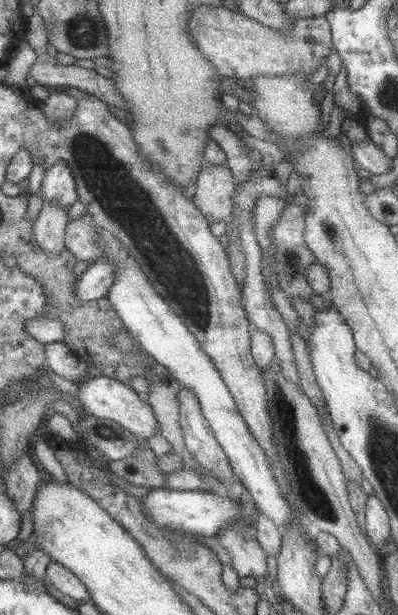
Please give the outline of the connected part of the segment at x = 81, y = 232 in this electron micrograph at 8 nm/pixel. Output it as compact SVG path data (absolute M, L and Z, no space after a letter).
M88 214L68 221L63 234L63 245L76 261L96 261L101 258L101 250L97 246L99 229L93 224Z

